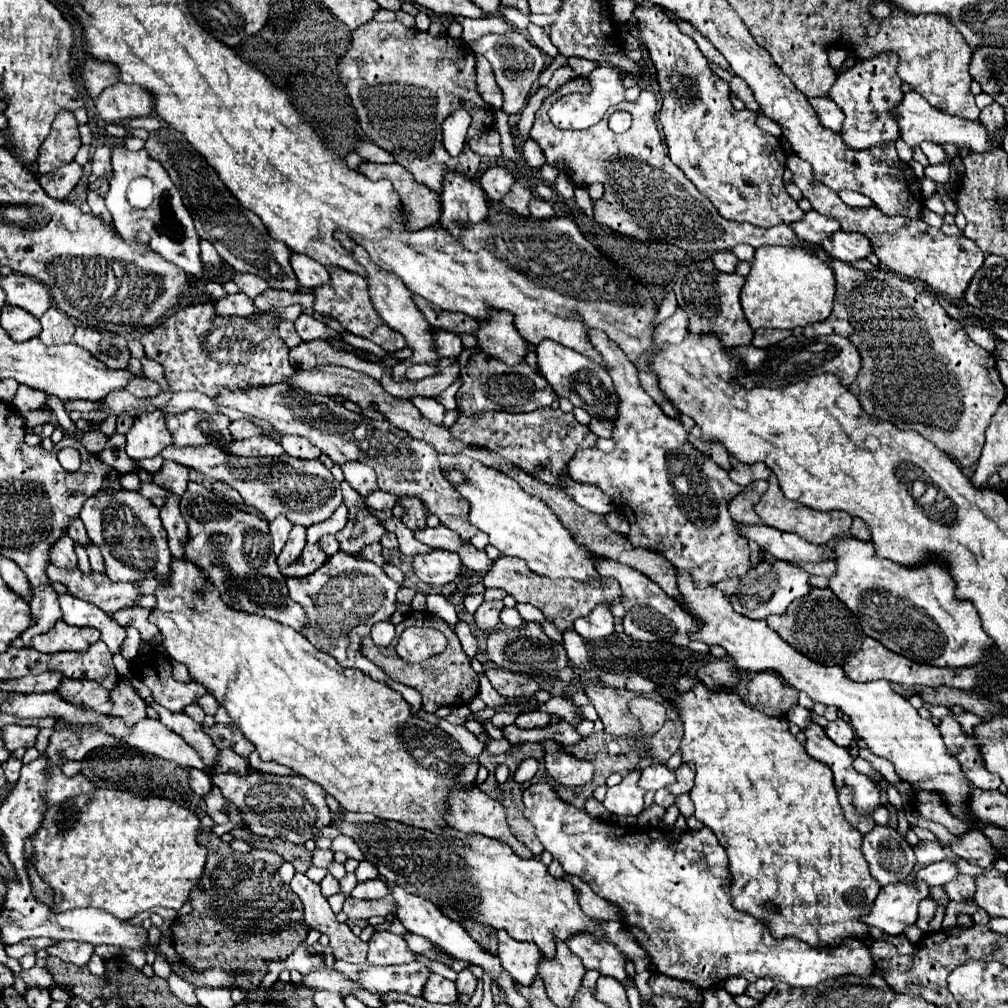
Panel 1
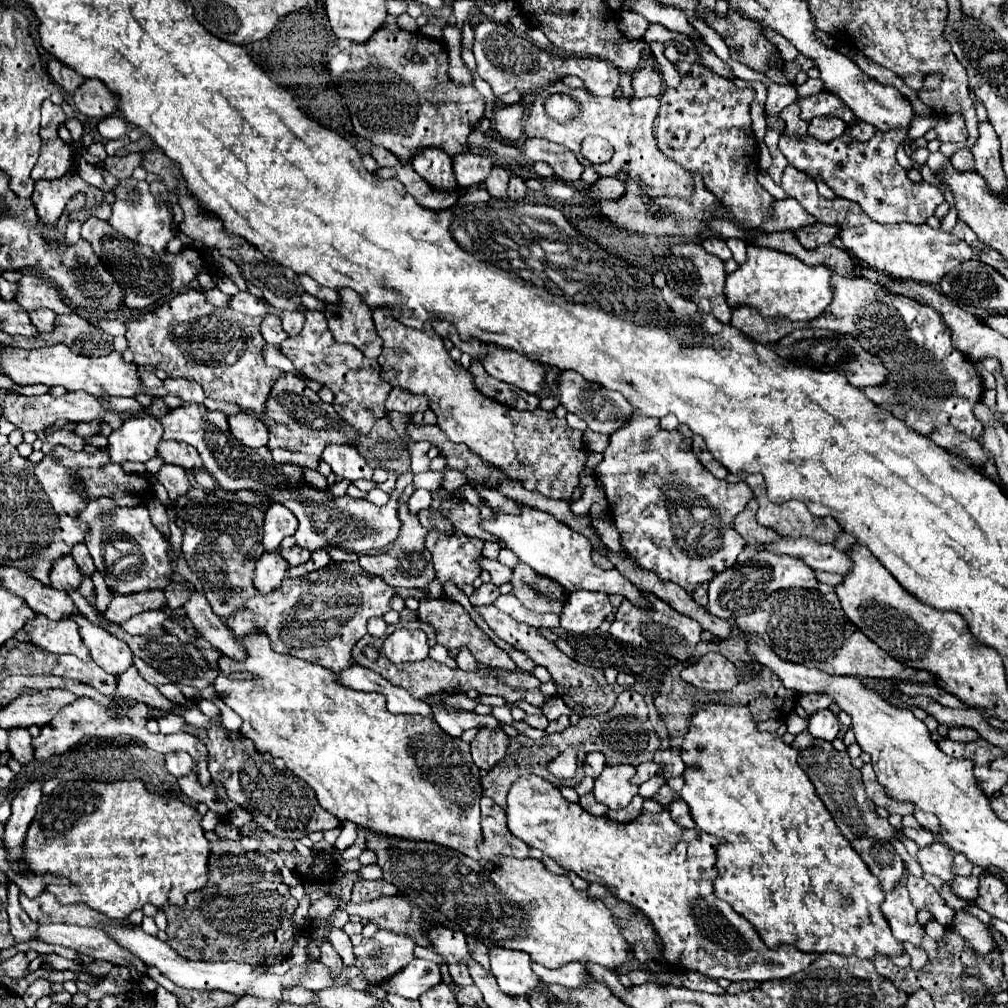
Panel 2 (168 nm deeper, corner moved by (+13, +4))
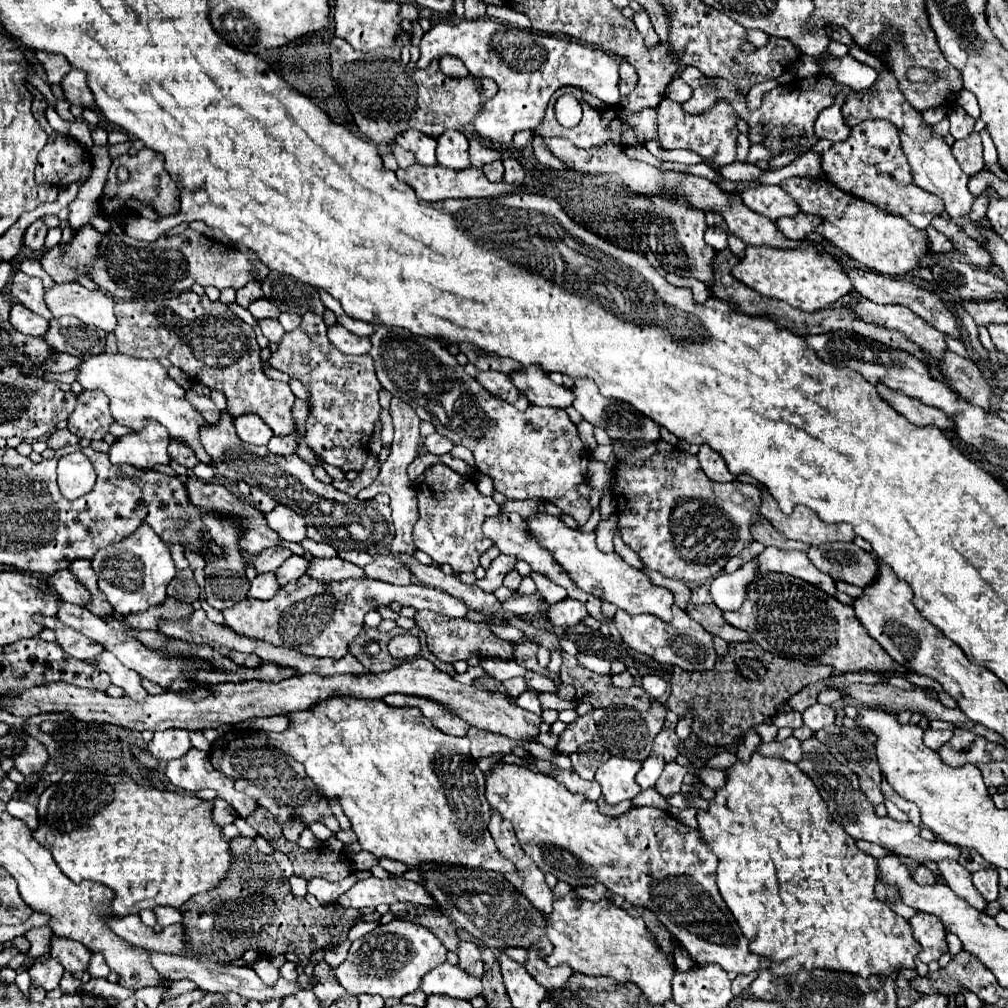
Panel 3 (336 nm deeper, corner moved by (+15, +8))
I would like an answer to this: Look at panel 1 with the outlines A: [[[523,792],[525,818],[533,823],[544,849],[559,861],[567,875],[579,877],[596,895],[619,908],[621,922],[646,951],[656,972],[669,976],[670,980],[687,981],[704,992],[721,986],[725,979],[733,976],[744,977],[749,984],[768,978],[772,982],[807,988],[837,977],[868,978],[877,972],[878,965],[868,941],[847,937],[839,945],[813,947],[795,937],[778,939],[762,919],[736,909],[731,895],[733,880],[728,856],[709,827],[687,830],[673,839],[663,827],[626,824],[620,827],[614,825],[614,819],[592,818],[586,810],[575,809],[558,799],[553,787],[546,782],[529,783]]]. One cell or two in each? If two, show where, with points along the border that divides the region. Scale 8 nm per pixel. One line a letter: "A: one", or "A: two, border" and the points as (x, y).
A: one

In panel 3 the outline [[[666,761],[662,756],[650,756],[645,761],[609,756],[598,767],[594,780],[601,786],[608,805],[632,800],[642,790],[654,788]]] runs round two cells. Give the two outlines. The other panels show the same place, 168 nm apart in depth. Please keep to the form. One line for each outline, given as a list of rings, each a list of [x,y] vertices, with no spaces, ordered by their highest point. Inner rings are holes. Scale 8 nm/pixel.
[[[609,756],[598,767],[594,780],[601,786],[602,796],[608,805],[618,805],[625,800],[632,800],[642,791],[635,781],[641,767],[640,761],[616,756]]]
[[[662,756],[647,757],[645,761],[642,761],[642,767],[635,777],[637,785],[639,785],[642,790],[654,788],[654,785],[656,785],[657,780],[659,780],[661,776],[665,764],[666,761]]]

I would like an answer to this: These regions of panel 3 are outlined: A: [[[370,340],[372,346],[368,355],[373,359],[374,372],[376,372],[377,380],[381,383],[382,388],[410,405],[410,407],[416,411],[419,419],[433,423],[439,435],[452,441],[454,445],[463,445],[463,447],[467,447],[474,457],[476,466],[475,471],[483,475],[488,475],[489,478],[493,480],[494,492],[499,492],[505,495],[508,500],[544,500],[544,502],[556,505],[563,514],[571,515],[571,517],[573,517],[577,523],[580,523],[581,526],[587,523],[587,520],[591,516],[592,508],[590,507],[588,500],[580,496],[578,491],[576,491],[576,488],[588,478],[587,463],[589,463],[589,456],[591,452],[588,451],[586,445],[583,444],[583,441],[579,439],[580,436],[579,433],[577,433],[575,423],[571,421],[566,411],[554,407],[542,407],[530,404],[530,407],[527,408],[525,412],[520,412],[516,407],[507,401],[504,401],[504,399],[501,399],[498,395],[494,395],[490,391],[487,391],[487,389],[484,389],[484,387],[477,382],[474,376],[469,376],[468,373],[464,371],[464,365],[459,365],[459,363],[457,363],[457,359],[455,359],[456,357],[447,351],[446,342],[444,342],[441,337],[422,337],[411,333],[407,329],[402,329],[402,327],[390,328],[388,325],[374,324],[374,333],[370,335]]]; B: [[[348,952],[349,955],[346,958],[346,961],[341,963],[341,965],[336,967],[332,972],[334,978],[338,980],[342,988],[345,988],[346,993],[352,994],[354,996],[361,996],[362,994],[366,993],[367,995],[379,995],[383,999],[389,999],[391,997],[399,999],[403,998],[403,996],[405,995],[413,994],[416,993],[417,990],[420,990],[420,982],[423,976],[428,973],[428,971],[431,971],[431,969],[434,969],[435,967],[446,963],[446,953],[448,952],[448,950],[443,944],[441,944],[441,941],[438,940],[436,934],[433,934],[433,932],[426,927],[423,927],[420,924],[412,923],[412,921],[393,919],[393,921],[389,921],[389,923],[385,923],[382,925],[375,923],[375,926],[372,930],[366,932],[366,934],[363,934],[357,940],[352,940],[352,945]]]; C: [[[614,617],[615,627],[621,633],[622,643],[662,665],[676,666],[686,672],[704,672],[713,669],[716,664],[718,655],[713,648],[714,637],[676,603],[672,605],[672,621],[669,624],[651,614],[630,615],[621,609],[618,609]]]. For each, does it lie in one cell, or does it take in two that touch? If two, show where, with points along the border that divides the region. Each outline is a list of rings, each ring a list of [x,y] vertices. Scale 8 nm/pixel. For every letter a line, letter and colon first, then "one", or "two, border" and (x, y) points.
A: one
B: one
C: one

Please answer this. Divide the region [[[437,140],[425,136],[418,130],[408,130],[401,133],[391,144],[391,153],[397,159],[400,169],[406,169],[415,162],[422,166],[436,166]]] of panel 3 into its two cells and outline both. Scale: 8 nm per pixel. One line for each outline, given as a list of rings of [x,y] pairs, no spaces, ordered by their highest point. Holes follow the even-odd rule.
[[[413,129],[404,131],[396,138],[394,144],[410,151],[418,165],[436,166],[438,164],[436,157],[437,140],[425,136],[423,132]]]
[[[391,144],[391,153],[394,155],[394,158],[397,159],[396,161],[400,169],[406,169],[406,167],[414,165],[416,162],[415,157],[410,151],[406,151],[397,144]]]

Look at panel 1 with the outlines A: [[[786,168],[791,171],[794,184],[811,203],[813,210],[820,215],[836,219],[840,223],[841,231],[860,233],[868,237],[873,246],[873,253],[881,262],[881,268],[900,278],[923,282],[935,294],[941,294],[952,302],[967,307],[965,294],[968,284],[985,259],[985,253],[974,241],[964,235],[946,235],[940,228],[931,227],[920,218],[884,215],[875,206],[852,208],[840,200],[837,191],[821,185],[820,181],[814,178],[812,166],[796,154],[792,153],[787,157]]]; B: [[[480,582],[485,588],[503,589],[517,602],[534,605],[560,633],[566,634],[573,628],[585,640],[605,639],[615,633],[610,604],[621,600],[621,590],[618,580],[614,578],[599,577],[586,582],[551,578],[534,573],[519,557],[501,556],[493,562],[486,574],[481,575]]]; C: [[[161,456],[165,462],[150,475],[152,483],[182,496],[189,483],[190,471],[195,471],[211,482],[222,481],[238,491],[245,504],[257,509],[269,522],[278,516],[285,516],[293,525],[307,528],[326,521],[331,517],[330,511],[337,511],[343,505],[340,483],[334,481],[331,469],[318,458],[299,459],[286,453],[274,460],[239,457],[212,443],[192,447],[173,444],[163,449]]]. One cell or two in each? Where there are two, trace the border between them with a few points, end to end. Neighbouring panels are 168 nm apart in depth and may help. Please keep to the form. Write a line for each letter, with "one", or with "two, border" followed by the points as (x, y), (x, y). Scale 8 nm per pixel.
A: one
B: two, border (609, 605), (607, 603), (600, 604), (584, 616), (580, 616), (573, 623), (573, 628)
C: two, border (165, 461), (175, 461), (185, 465), (190, 470)

